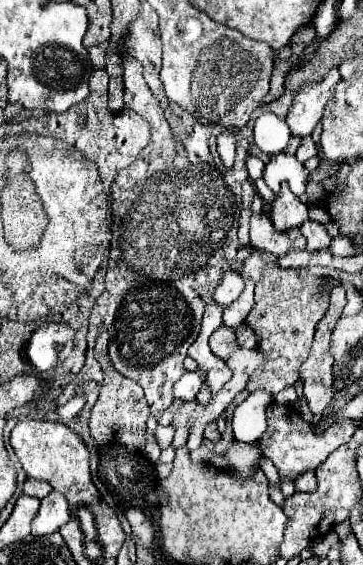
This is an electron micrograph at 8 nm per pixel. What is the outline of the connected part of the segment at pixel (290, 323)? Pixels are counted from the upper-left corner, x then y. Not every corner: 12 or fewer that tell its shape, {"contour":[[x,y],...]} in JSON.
{"contour":[[270,264],[246,322],[266,354],[246,390],[298,382],[328,310],[322,278]]}

